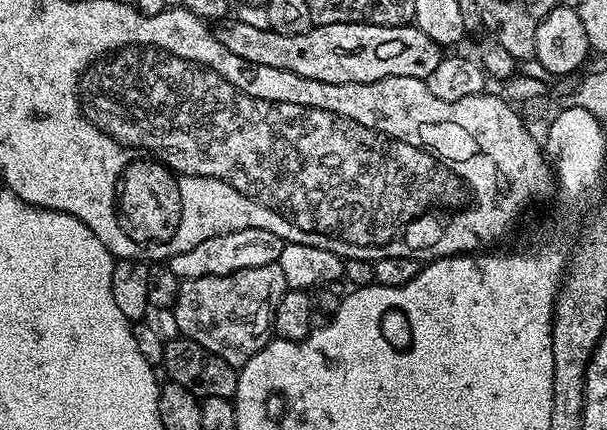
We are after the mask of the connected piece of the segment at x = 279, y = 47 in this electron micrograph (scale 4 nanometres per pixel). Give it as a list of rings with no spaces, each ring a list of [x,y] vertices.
[[[228,16],[215,25],[214,31],[220,44],[232,52],[238,60],[248,60],[249,63],[258,64],[261,67],[280,68],[301,78],[320,80],[324,84],[337,86],[368,84],[392,76],[408,76],[425,80],[428,76],[432,76],[436,64],[440,64],[444,57],[443,47],[438,46],[436,40],[432,40],[432,36],[424,36],[424,32],[420,32],[420,28],[413,24],[409,26],[381,26],[359,22],[324,24],[323,26],[315,25],[308,32],[300,32],[300,35],[284,36],[283,33],[277,33],[263,25],[256,26]]]

